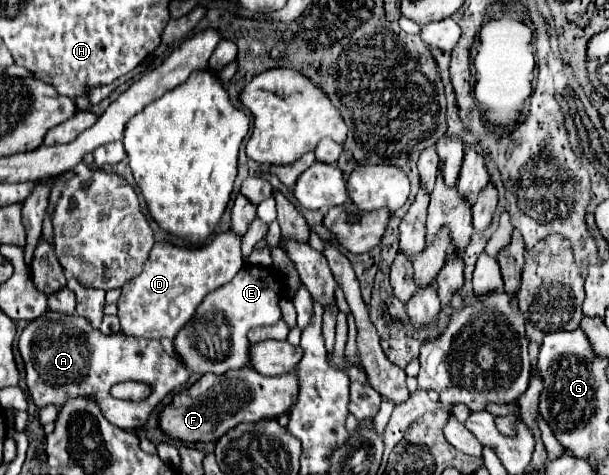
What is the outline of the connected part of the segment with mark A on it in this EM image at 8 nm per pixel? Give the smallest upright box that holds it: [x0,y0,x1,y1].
[19,311,189,429]

